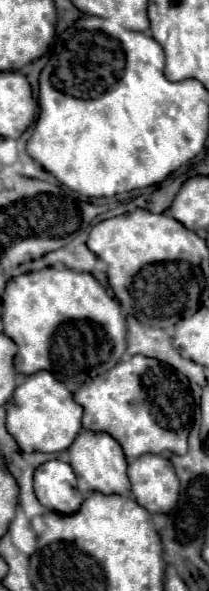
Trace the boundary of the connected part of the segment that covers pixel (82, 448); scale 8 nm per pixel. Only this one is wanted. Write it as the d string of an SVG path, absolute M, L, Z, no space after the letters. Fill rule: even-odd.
M83 429L69 447L69 457L71 457L69 465L73 467L73 473L77 477L77 489L81 493L99 491L99 493L129 495L131 483L127 479L127 461L121 445L109 433L95 433Z

